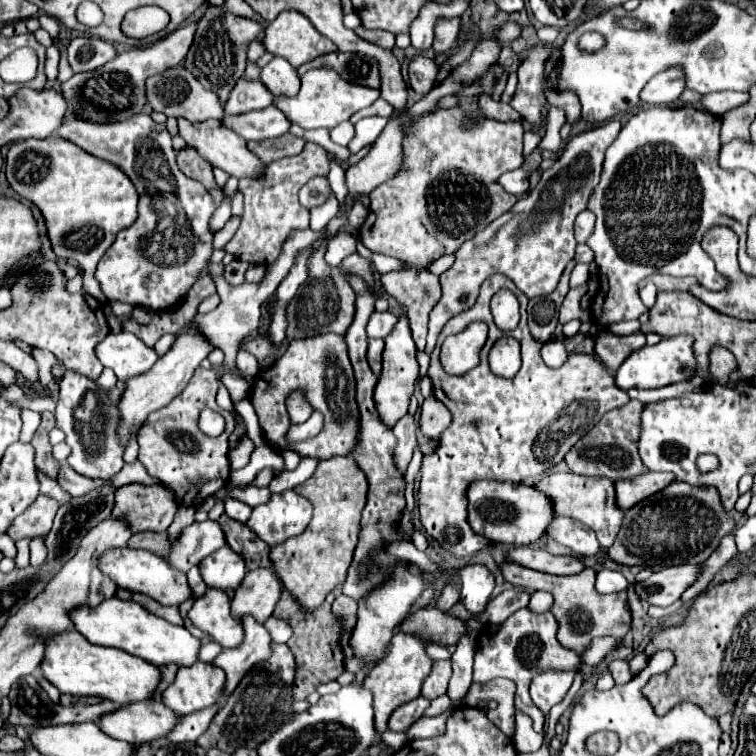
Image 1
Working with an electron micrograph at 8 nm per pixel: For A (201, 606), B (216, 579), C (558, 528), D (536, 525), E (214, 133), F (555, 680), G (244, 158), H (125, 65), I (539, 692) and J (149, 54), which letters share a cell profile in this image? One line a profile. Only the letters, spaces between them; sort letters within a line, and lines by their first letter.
A
B
C
D
E G
F I
H J

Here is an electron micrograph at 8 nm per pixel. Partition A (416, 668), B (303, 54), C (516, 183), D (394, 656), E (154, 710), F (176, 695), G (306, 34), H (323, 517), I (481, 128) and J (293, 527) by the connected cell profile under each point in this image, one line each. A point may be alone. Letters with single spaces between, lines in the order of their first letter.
A D
B G
C
E
F
H
I
J

